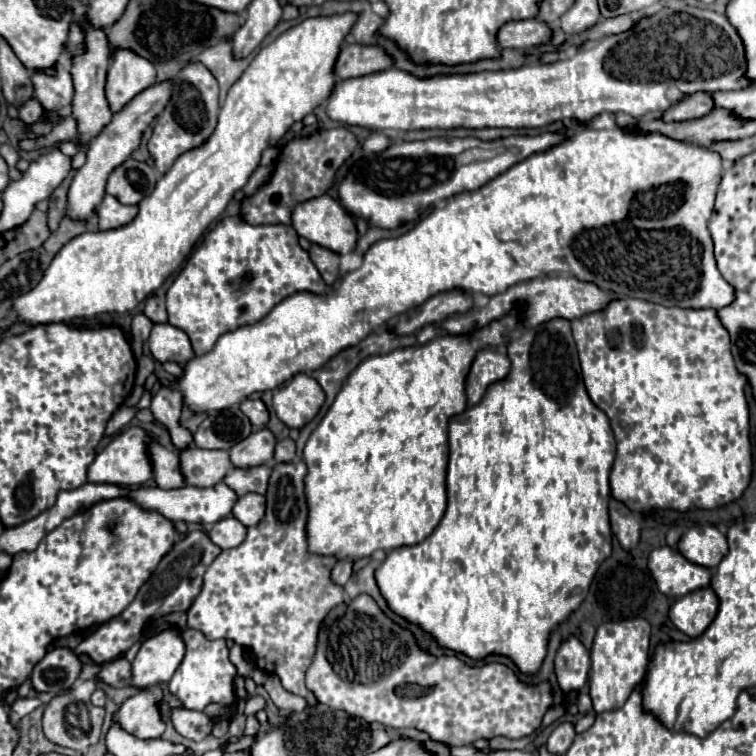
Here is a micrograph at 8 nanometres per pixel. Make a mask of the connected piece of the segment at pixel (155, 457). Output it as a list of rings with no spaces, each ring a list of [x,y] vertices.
[[[153,442],[149,446],[149,456],[153,462],[155,482],[159,488],[171,490],[171,488],[187,486],[187,484],[183,484],[183,472],[179,472],[179,456],[173,450]]]

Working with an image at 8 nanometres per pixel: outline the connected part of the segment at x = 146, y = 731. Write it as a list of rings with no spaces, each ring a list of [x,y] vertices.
[[[159,686],[143,688],[135,696],[127,698],[117,712],[117,720],[123,730],[137,738],[159,738],[165,732],[165,722],[159,712],[163,690]]]

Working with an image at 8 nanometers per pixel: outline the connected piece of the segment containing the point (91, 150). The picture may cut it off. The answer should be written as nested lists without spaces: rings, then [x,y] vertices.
[[[163,80],[163,82],[155,82],[153,86],[145,88],[143,92],[139,92],[133,100],[129,100],[119,112],[113,114],[111,122],[99,132],[99,136],[95,136],[87,148],[87,162],[83,168],[77,170],[71,188],[69,188],[69,200],[67,200],[67,208],[69,208],[69,216],[77,218],[77,220],[85,220],[89,218],[95,208],[99,206],[99,202],[105,196],[105,184],[109,174],[123,164],[137,148],[141,142],[141,136],[145,132],[145,128],[163,112],[163,108],[167,106],[167,100],[171,98],[171,88],[173,88],[173,80]]]

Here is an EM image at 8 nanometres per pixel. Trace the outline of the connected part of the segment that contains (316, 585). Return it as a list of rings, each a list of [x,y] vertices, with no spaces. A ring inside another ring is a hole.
[[[305,462],[273,464],[273,474],[269,480],[267,514],[257,524],[247,528],[247,538],[243,544],[223,550],[213,564],[207,568],[203,578],[203,588],[187,610],[187,626],[199,630],[209,640],[227,638],[239,646],[251,648],[255,654],[257,668],[267,674],[277,674],[283,688],[307,700],[307,706],[317,704],[315,694],[305,686],[305,674],[315,656],[315,644],[319,636],[319,626],[327,618],[331,608],[343,604],[343,586],[331,580],[331,570],[335,566],[333,556],[311,554],[307,550],[307,498],[305,498]]]

